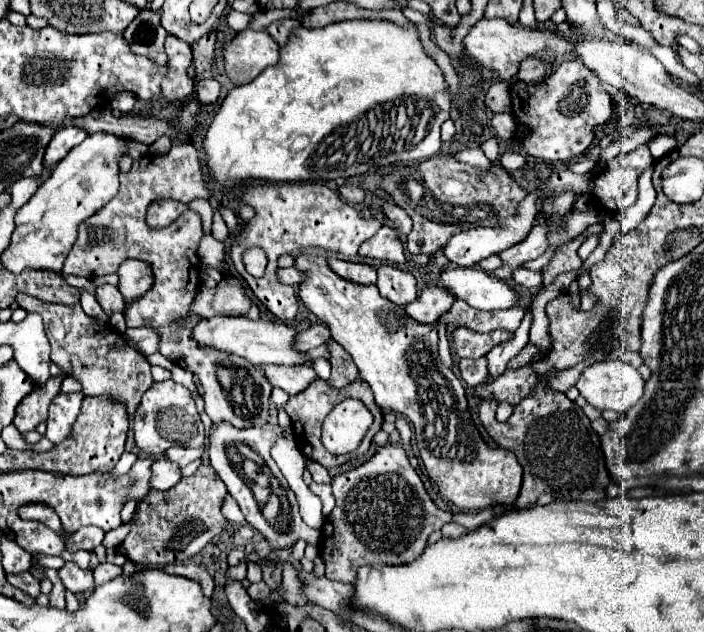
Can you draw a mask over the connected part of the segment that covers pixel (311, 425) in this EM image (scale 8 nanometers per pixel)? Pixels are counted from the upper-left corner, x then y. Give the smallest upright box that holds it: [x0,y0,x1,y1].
[284,378,382,470]

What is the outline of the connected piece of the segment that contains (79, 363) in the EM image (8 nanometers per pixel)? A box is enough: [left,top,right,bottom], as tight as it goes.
[16,294,152,416]

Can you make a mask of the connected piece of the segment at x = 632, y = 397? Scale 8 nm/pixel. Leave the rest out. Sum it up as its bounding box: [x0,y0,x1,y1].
[576,360,644,414]

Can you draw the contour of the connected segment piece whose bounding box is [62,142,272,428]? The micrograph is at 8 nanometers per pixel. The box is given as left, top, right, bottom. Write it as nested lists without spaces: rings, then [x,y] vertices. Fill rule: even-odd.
[[[174,142],[166,154],[150,154],[134,160],[132,170],[128,174],[120,174],[118,194],[100,208],[100,212],[80,224],[78,240],[68,254],[62,272],[92,278],[112,274],[126,258],[148,262],[154,272],[154,287],[125,307],[123,314],[127,328],[146,326],[158,332],[158,352],[172,362],[178,360],[178,366],[198,376],[204,390],[204,410],[212,420],[226,420],[236,428],[250,428],[268,422],[272,386],[260,368],[248,364],[248,360],[216,348],[204,348],[192,340],[192,328],[202,320],[202,316],[190,310],[200,288],[198,244],[202,236],[168,234],[166,230],[152,230],[146,224],[146,210],[156,200],[172,198],[178,202],[190,202],[194,198],[208,200],[210,196],[212,188],[202,172],[198,150],[190,144]],[[180,320],[184,320],[184,324],[180,324]]]

